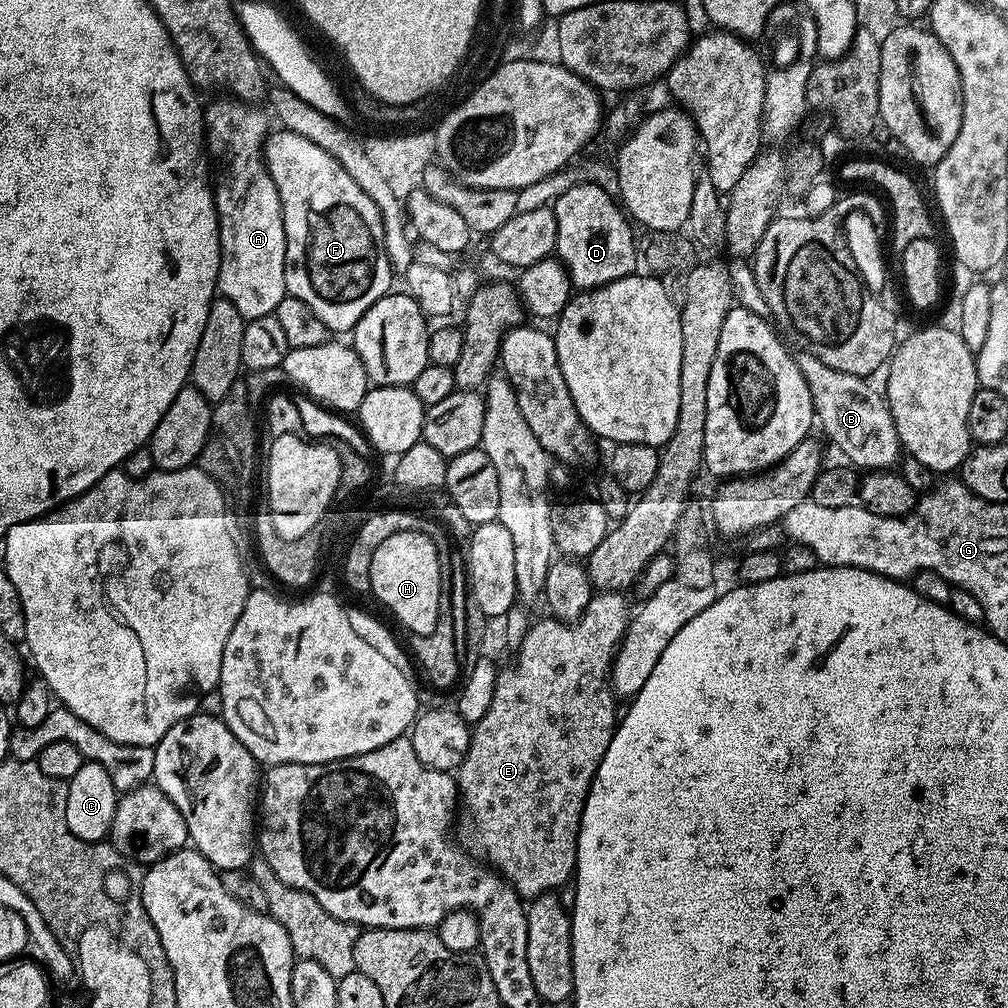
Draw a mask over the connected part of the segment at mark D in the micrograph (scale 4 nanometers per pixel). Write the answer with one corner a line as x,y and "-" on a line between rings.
571,186
570,190
555,199
551,209
554,218
558,218
555,255
563,262
568,277
572,279
573,289
601,288
637,271
633,225
618,200
606,194
601,186

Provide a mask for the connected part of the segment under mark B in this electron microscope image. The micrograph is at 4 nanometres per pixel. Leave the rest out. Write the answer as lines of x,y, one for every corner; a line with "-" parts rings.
803,350
797,351
795,357
802,378
806,378
806,386
810,386
815,423
832,439
833,446
845,456
844,460
856,470
895,469
902,459
902,449
887,399
877,389
876,393
863,376
834,370
834,366
826,366
826,362

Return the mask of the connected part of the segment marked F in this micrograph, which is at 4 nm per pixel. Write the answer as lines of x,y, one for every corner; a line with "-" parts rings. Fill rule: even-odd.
269,131
265,139
264,161
282,202
288,295
306,302
326,322
329,333
351,333
358,318
393,287
382,214
373,199
320,146
300,134
277,131

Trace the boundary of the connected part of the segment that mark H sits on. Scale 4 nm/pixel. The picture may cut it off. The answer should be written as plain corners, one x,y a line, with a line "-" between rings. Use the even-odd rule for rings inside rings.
395,532
374,550
374,558
370,562
371,595
377,596
390,611
396,615
396,620
404,628
409,628
416,638
430,634
438,622
438,606
440,605
440,589
442,577
440,574
440,553
436,544
426,534
421,532

